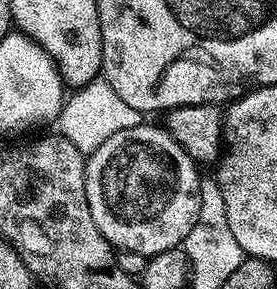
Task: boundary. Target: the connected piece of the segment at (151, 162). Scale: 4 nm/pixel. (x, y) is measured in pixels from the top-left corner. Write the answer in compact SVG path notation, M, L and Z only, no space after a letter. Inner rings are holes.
M144 122L127 130L117 130L117 134L113 134L111 138L105 138L105 142L101 142L101 146L97 146L97 150L89 153L86 157L86 162L85 194L89 202L89 210L93 214L93 222L97 222L97 230L101 230L101 234L108 240L112 248L124 252L136 252L150 258L161 254L165 250L182 245L184 238L189 234L189 230L193 230L193 226L197 222L197 214L201 206L201 198L199 197L201 173L199 173L200 169L195 161L191 160L189 154L185 154L185 150L181 145L167 133L166 127L159 126L159 128L154 128L150 122Z

